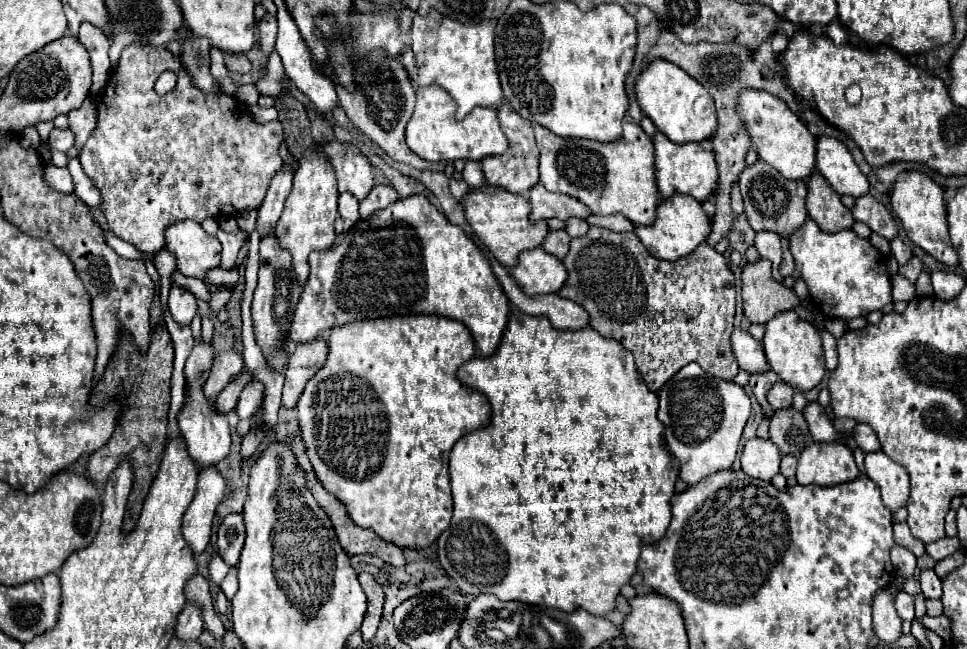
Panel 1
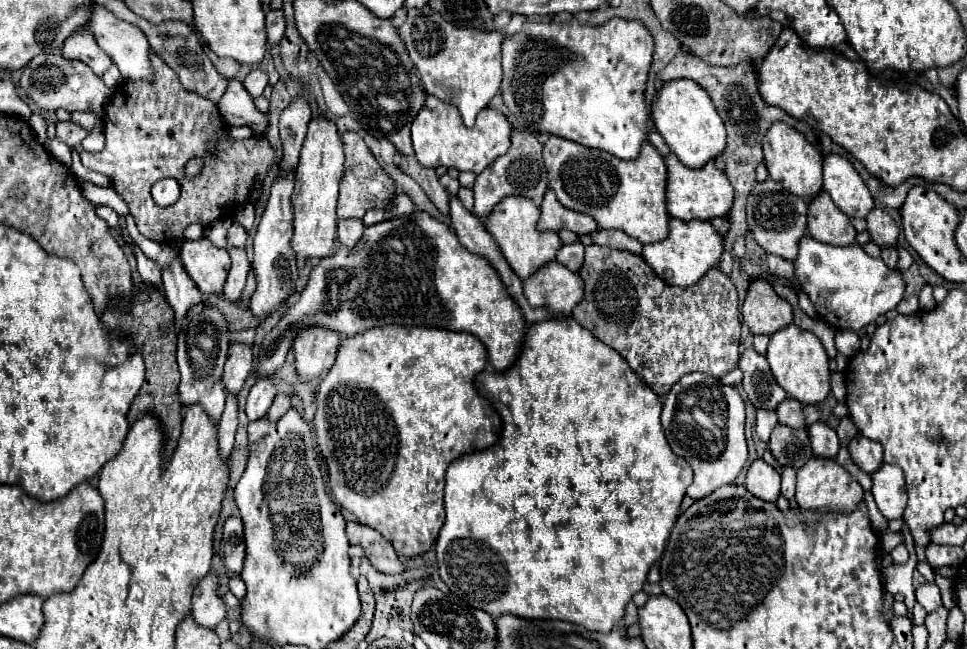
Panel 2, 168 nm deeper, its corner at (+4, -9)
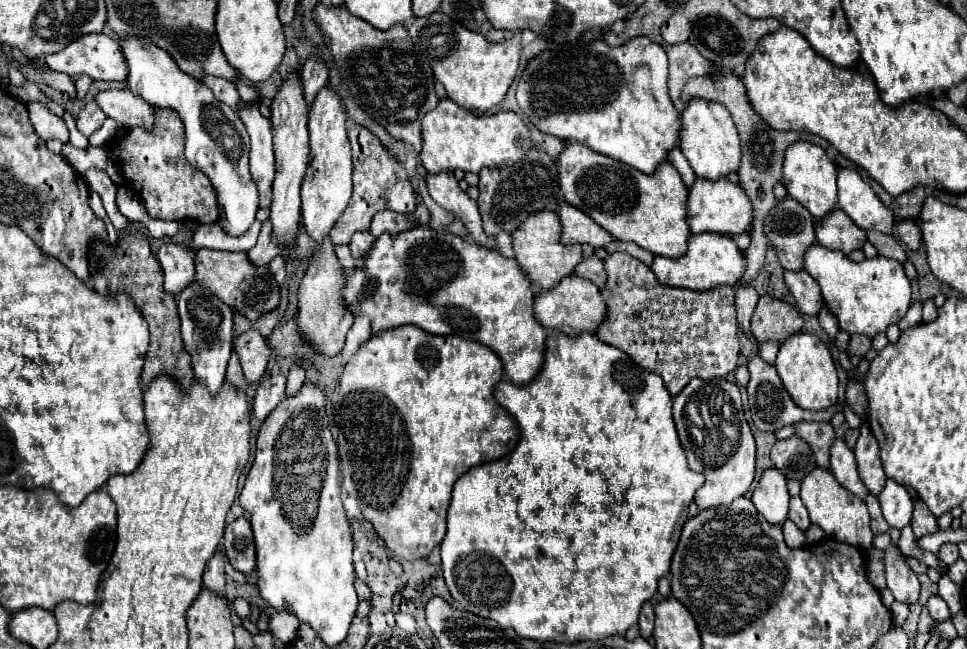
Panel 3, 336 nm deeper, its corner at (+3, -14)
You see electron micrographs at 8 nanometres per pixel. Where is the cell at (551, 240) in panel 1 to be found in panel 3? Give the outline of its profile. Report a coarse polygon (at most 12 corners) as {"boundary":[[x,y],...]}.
{"boundary":[[583,258],[575,274],[591,280],[599,288],[605,284],[603,260]]}

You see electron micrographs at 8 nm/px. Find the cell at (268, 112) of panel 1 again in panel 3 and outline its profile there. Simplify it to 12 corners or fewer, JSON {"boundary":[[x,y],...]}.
{"boundary":[[119,38],[127,90],[179,112],[219,224],[255,222],[249,136],[233,108],[151,38]]}

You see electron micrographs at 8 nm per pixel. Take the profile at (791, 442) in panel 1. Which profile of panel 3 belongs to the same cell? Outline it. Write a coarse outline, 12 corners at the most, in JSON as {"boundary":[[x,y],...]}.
{"boundary":[[777,440],[771,460],[785,478],[801,480],[815,468],[809,444]]}

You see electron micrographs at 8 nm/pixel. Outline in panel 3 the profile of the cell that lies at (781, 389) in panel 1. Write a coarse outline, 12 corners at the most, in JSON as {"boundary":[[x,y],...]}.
{"boundary":[[797,422],[795,436],[811,446],[817,466],[829,466],[835,438],[827,422]]}

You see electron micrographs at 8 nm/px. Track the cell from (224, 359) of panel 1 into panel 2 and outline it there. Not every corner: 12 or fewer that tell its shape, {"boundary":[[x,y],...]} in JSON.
{"boundary":[[232,343],[228,349],[224,389],[238,393],[252,373],[252,347]]}

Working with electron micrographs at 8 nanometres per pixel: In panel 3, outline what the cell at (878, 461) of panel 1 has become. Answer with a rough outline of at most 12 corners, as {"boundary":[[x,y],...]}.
{"boundary":[[889,478],[879,494],[883,518],[891,528],[909,524],[913,502]]}

